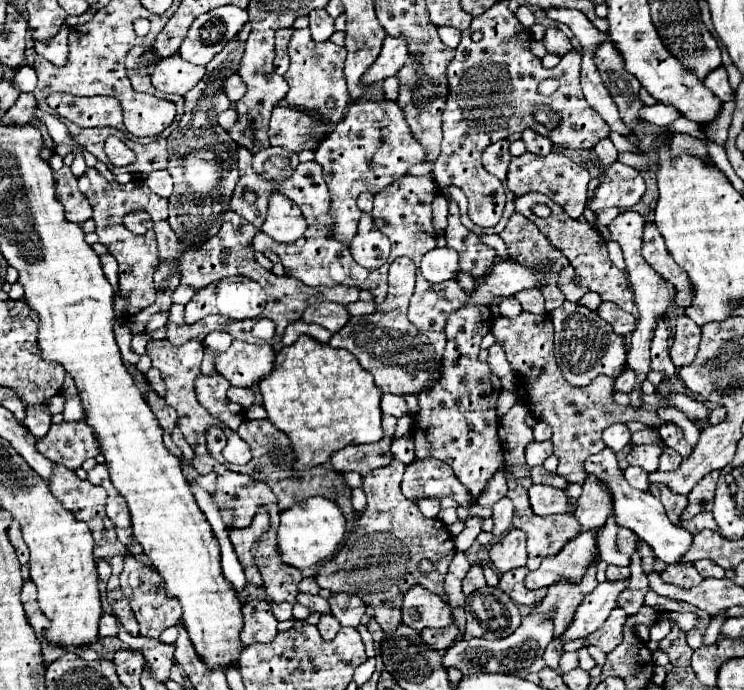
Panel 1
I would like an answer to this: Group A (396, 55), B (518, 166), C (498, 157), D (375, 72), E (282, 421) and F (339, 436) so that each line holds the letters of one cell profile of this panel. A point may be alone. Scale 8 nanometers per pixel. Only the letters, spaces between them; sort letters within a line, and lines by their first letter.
A D
B
C
E F

